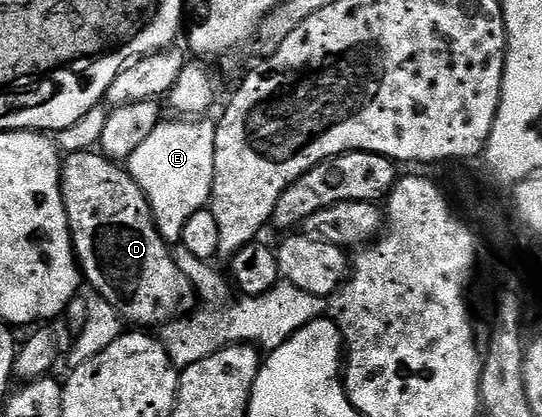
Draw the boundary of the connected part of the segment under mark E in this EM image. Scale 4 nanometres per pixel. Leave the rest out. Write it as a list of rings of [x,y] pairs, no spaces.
[[[174,119],[158,122],[148,139],[132,151],[124,161],[124,168],[132,175],[135,183],[144,191],[150,203],[150,213],[167,244],[176,245],[181,242],[184,223],[196,211],[205,208],[211,197],[211,187],[214,182],[214,156],[216,155],[216,125],[210,119]]]

